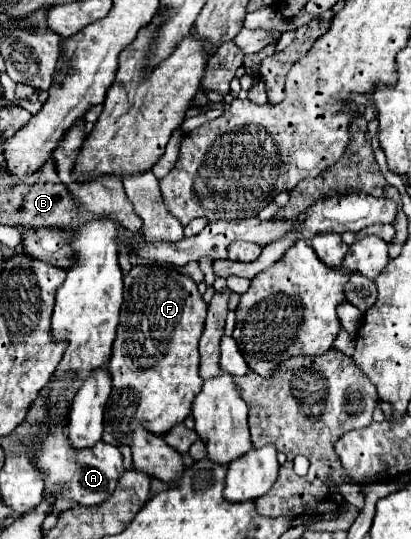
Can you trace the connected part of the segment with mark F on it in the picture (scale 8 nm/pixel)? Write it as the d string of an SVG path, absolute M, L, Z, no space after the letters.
M137 265L129 271L125 277L125 301L121 307L117 339L109 361L113 389L105 409L105 443L115 447L131 445L131 435L137 427L145 427L153 435L165 435L173 425L179 425L189 417L193 397L197 397L203 385L203 379L199 377L197 345L203 335L205 315L207 303L201 299L197 285L189 277L175 273L157 277L157 267L147 269L145 265Z

